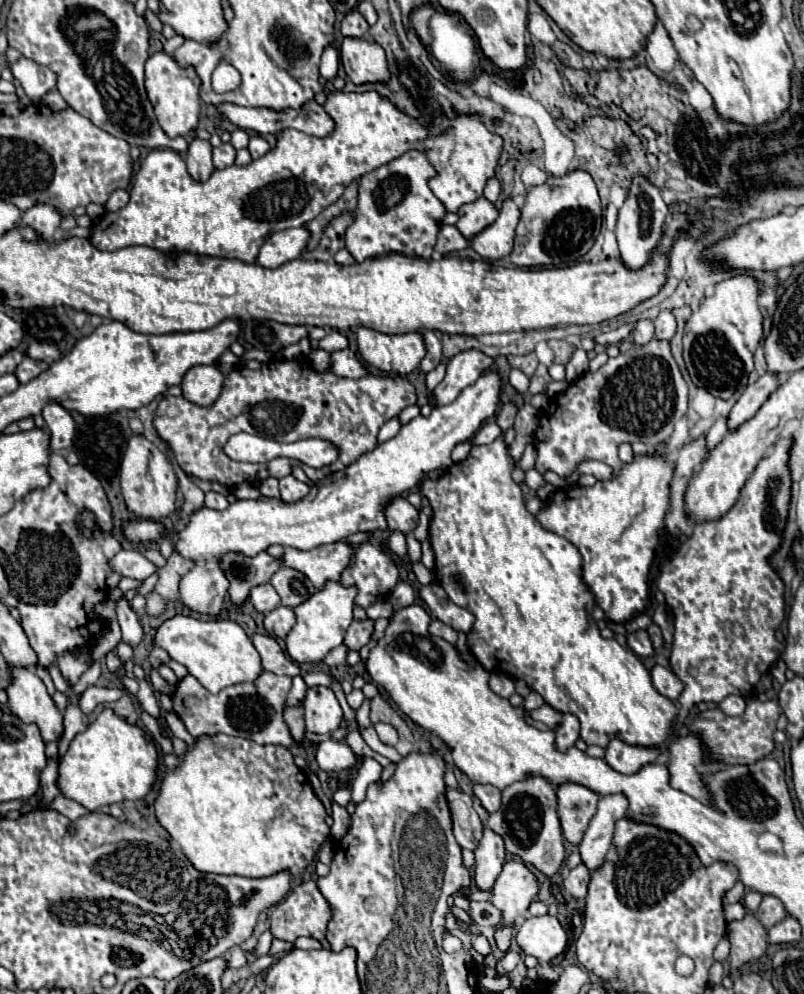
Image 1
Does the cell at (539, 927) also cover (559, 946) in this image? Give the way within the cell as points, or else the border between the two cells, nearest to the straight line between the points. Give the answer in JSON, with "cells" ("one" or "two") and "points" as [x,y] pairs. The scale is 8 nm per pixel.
{"cells":"one","points":[[545,940]]}

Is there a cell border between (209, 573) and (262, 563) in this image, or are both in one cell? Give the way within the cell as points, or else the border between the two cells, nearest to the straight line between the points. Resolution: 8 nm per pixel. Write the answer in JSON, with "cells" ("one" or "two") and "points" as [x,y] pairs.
{"cells":"two","points":[[217,560],[218,565],[221,567],[222,573],[225,573],[227,580],[229,580],[229,589],[227,590],[227,602]]}

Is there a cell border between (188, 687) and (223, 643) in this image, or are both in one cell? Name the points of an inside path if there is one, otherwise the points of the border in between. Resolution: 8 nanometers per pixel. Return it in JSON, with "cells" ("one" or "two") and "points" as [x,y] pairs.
{"cells":"two","points":[[189,675],[197,678],[211,694],[217,695],[221,690],[229,686],[244,684],[245,682],[256,682],[257,678],[260,678],[264,671]]}

